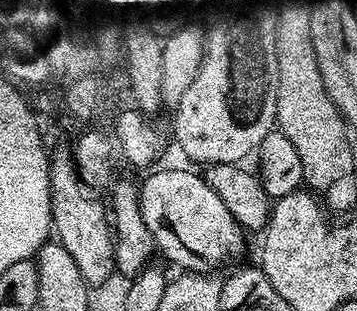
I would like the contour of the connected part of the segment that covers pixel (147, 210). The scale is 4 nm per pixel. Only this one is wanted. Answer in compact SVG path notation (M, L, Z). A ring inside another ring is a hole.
M159 170L148 176L139 186L139 204L141 216L145 216L145 228L155 241L156 251L164 254L169 261L183 272L205 274L214 271L214 266L222 264L226 258L235 258L243 250L245 231L239 221L225 208L221 196L209 188L206 177L202 173L194 174L191 170Z

